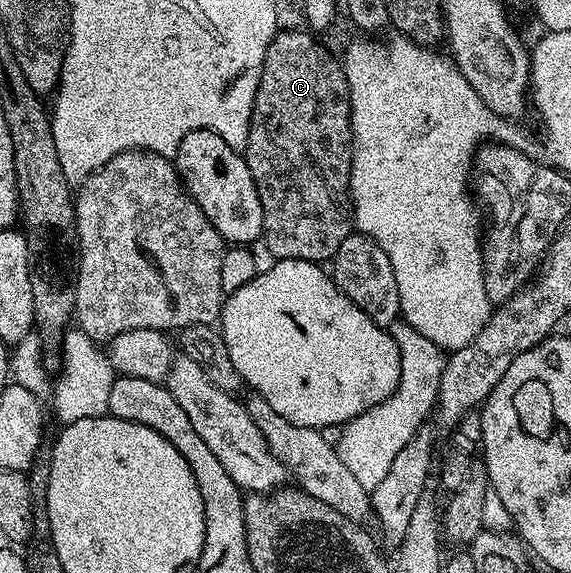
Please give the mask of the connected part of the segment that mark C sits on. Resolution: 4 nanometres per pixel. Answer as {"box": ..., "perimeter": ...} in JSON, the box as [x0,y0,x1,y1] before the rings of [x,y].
{"box":[244,28,355,263],"perimeter":[[[279,28],[278,34],[272,39],[264,57],[264,67],[260,75],[260,87],[256,87],[256,99],[252,107],[252,119],[248,127],[248,143],[244,156],[248,167],[252,171],[252,179],[256,183],[256,191],[260,195],[262,204],[262,235],[261,240],[266,241],[266,249],[271,253],[271,258],[279,261],[300,259],[315,263],[329,262],[340,251],[340,243],[355,228],[354,203],[350,199],[350,159],[354,144],[354,132],[350,130],[350,88],[346,71],[341,60],[338,61],[317,41],[309,32],[301,33],[298,29]]]}

